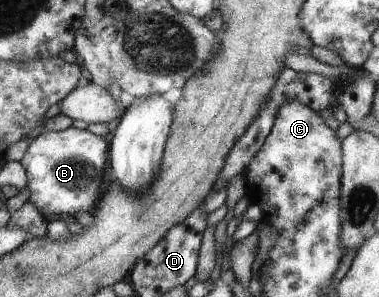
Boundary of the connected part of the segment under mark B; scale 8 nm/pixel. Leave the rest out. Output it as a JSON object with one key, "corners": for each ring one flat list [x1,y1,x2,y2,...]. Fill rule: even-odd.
{"corners":[[72,126,66,127,62,130,43,130,32,138,29,146,27,147,23,158,19,161,25,170,26,175,26,188,30,193,28,195,28,201,31,201,33,205,38,209,41,217,44,218,46,215,73,215,73,213,77,213,77,211,91,211,93,207,95,207,95,203,97,203,97,199,99,199,99,195,101,195,101,177,103,177,103,167,105,167,105,163,108,161,108,141,98,135,89,133,89,131,79,130,77,128,73,128]]}

